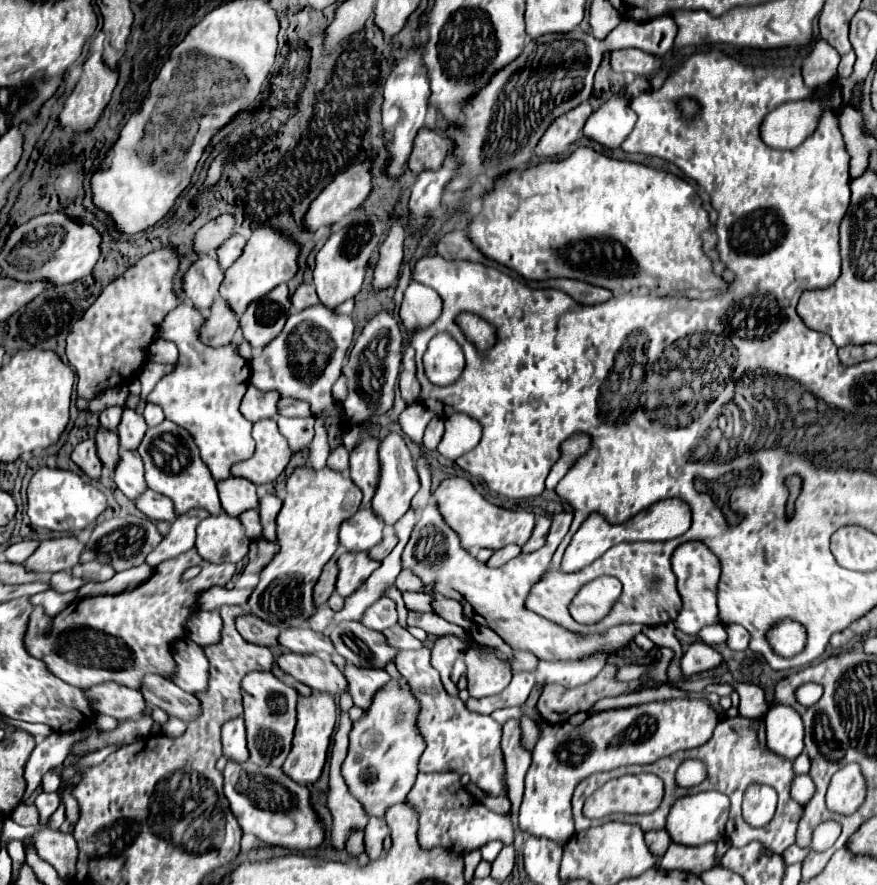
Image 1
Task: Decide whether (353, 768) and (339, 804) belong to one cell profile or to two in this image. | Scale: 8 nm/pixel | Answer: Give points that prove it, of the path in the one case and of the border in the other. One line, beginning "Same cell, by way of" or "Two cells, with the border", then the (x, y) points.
Two cells, with the border (353, 723), (349, 736), (348, 756), (342, 767), (342, 775), (352, 795), (361, 803), (365, 814), (369, 818)

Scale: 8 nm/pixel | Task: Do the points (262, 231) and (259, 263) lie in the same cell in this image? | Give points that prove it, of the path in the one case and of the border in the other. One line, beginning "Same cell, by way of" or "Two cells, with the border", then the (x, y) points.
Same cell, by way of (263, 247)

